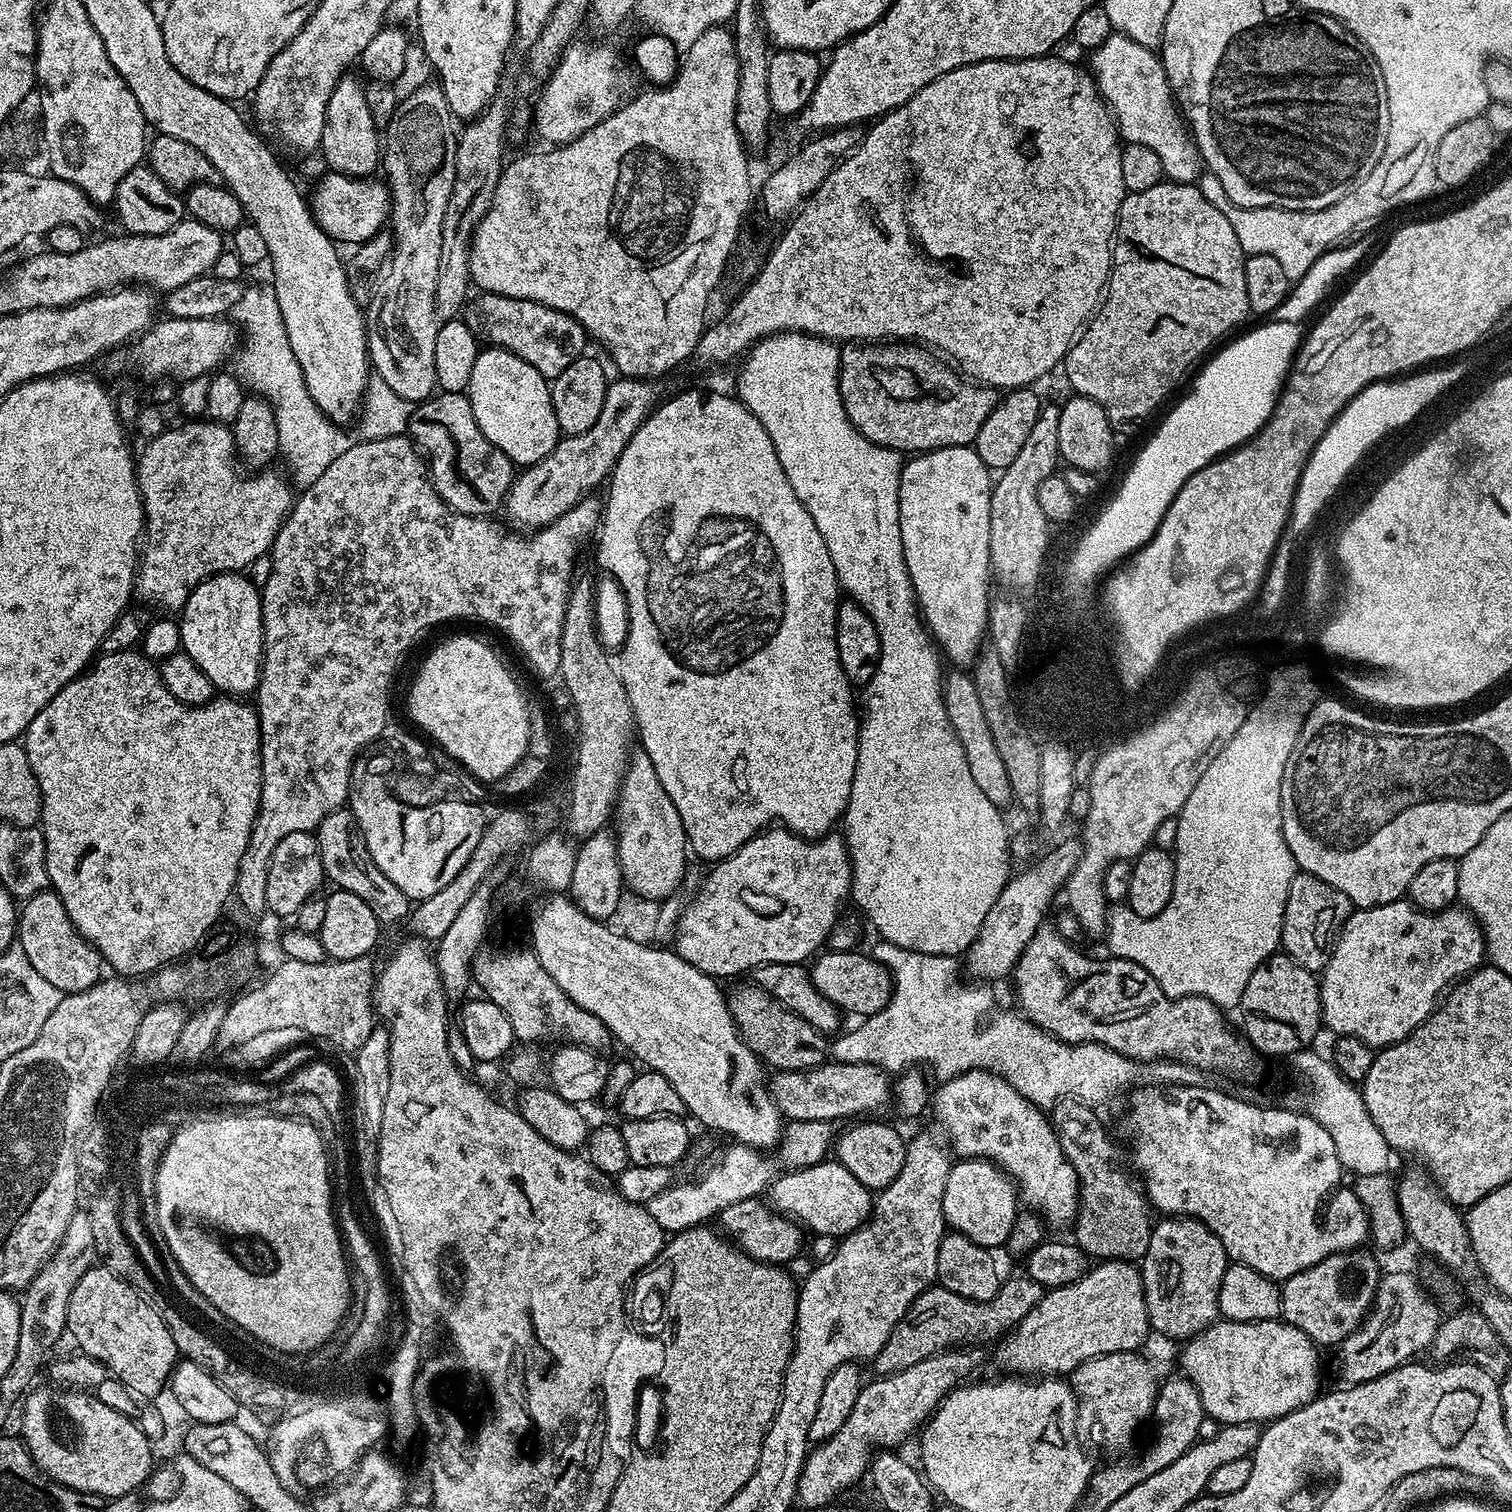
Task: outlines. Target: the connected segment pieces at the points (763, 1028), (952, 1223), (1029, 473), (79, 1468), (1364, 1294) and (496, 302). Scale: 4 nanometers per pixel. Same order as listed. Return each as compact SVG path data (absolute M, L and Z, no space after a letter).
M755 982L747 983L740 984L733 992L727 993L728 1009L746 1046L750 1046L750 1050L756 1053L769 1069L804 1072L829 1059L830 1044L825 1033L810 1026L810 1022L806 1022L786 1006L782 1006Z
M960 1158L955 1161L946 1178L946 1190L942 1193L942 1214L945 1225L953 1232L961 1232L970 1242L989 1250L1003 1249L1018 1213L1018 1193L1011 1176L991 1160L979 1158Z
M1041 403L1038 420L1034 422L1030 434L1026 438L1026 446L1018 453L1018 458L1006 466L995 481L990 506L990 568L1000 575L1004 584L1012 588L1032 588L1040 576L1040 567L1044 564L1044 547L1048 544L1048 536L1044 533L1046 519L1039 508L1039 484L1057 471L1056 464L1060 460L1058 446L1058 418L1060 404Z
M33 1387L22 1400L24 1413L20 1416L19 1435L30 1450L36 1465L54 1482L86 1494L115 1498L140 1490L152 1472L153 1448L140 1425L118 1414L118 1410L110 1410L106 1402L96 1399L95 1395L87 1391L65 1390L63 1387L57 1387Z
M1363 1247L1330 1254L1314 1266L1280 1284L1280 1316L1284 1323L1302 1330L1317 1346L1338 1346L1359 1328L1380 1285L1382 1267Z
M480 292L474 296L463 309L462 319L470 326L477 341L513 352L522 358L522 362L530 362L530 366L534 366L534 370L538 370L545 380L556 380L570 362L585 355L587 348L584 347L590 344L590 337L570 314L538 302L499 296L493 292Z

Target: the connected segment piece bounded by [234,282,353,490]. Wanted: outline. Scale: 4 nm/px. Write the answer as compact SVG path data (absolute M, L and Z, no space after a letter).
M264 282L257 288L245 287L242 298L235 306L234 320L242 329L242 343L238 348L241 372L239 375L253 393L263 396L272 407L274 422L278 426L279 455L288 459L288 468L292 471L291 483L300 490L308 488L314 482L318 482L318 478L322 478L322 470L326 470L326 466L330 466L330 462L334 462L338 454L346 454L346 450L350 450L353 441L344 433L347 431L324 416L322 410L318 410L318 406L310 398L306 382L302 378L302 366L294 358L294 350L290 350L286 326L282 322L282 314L278 310L278 298L271 283Z

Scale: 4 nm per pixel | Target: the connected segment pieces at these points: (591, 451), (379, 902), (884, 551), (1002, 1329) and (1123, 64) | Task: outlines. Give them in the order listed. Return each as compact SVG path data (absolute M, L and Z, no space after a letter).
M616 378L611 381L606 390L606 402L602 402L602 411L594 421L594 426L590 430L585 430L583 434L574 434L573 436L564 436L542 458L537 464L529 464L523 469L524 472L515 477L512 482L512 488L504 498L502 505L503 515L508 515L516 525L524 530L535 530L544 528L548 524L553 524L566 510L570 510L577 502L583 500L585 496L593 493L596 487L603 485L612 475L612 467L618 462L622 450L634 438L634 434L642 426L642 422L647 416L652 415L657 407L656 388L652 380L634 380L631 378Z
M336 808L328 812L326 818L322 818L319 828L314 833L318 842L318 850L322 854L322 866L324 875L329 881L332 880L337 889L342 892L349 892L362 898L370 910L379 918L381 925L396 924L409 919L410 901L378 866L374 866L374 858L370 858L370 850L366 850L366 838L362 838L358 822L354 814L347 808Z
M778 332L774 336L765 336L757 340L747 355L743 357L742 363L739 365L739 367L741 366L740 373L736 376L736 389L734 389L734 392L740 403L748 407L750 414L754 414L754 418L758 418L758 422L762 422L766 434L770 434L770 442L774 442L774 450L778 454L778 462L782 462L782 470L786 470L786 482L790 482L790 487L794 489L794 494L798 494L798 502L802 502L802 506L806 506L806 514L810 514L810 518L814 518L814 526L818 526L818 534L822 534L822 542L826 542L828 560L834 562L836 580L840 583L843 595L858 606L862 606L862 610L866 610L866 614L870 614L870 622L874 622L874 626L878 630L878 642L880 643L878 670L874 670L874 678L870 678L870 682L863 685L862 688L862 692L864 692L864 704L862 700L862 715L859 717L860 737L858 738L858 762L854 766L854 786L850 786L850 802L842 817L842 828L844 824L842 835L844 841L848 844L848 857L852 863L851 899L853 901L856 899L856 904L864 911L865 918L876 927L877 937L879 937L880 940L890 942L894 946L902 946L906 950L914 950L918 954L942 954L943 956L959 957L961 954L967 953L969 946L972 945L974 938L978 934L978 930L982 930L982 922L986 922L986 914L990 914L990 906L994 906L994 902L998 902L998 894L1002 894L1002 890L1008 885L1008 881L1013 875L1014 869L1012 869L1012 867L1014 867L1014 864L1010 851L1010 831L1008 832L1007 826L1004 825L1003 818L1000 817L1001 809L994 802L990 802L990 798L986 798L986 794L982 794L981 788L975 784L974 778L970 774L970 766L966 766L966 754L962 750L962 742L958 742L958 738L950 726L950 718L946 718L942 671L940 672L940 658L942 660L942 656L934 647L934 641L922 623L922 616L918 611L916 602L916 594L912 591L912 579L908 577L906 562L904 561L904 551L902 550L902 530L900 529L900 515L898 514L898 490L900 489L900 469L902 467L901 453L896 452L892 448L883 448L874 442L870 442L848 421L848 415L844 409L844 399L840 396L840 354L841 349L837 347L833 341L824 340L821 336L811 336L805 332Z
M1027 1276L1008 1277L1001 1283L998 1294L991 1300L972 1301L939 1284L928 1288L911 1304L907 1314L891 1332L886 1346L877 1356L876 1364L883 1373L905 1369L916 1362L924 1361L940 1353L942 1349L978 1342L980 1338L1000 1338L1020 1323L1020 1320L1034 1308L1044 1293L1040 1283Z
M1114 34L1091 53L1090 71L1104 103L1116 121L1121 141L1138 146L1150 146L1162 158L1162 170L1169 181L1191 184L1202 175L1200 151L1172 95L1166 78L1164 61L1153 49Z

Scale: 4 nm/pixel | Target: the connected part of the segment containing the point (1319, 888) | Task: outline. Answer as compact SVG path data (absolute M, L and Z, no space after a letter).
M1297 871L1294 882L1290 882L1290 894L1286 894L1280 948L1306 970L1323 972L1336 945L1336 937L1353 911L1352 900L1346 898L1342 890L1330 886L1330 882L1322 882L1322 878L1314 874Z

